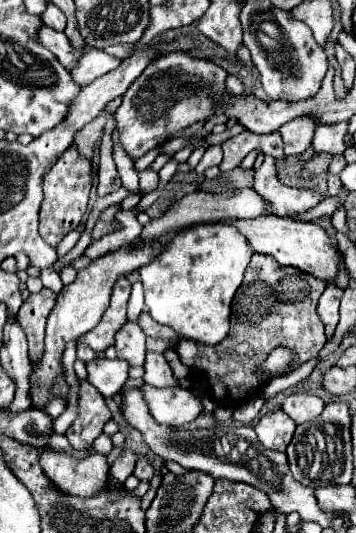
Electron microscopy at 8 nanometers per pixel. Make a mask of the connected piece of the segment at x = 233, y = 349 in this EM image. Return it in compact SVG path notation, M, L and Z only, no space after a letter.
M256 253L246 269L240 291L236 291L228 335L218 345L198 345L198 355L194 359L182 359L182 363L194 373L192 377L196 381L208 385L216 403L232 409L242 407L250 397L258 395L268 381L260 367L272 349L290 349L294 353L292 369L298 369L318 355L326 343L324 323L316 311L324 289L326 281L296 267L282 267L270 255Z

